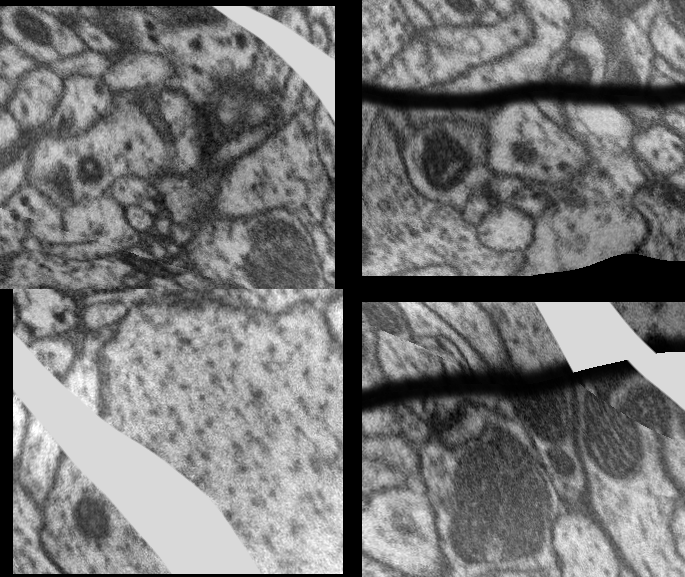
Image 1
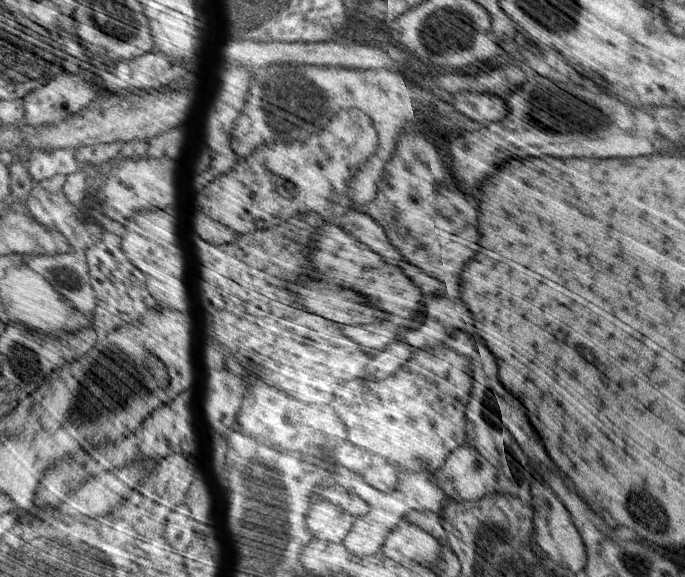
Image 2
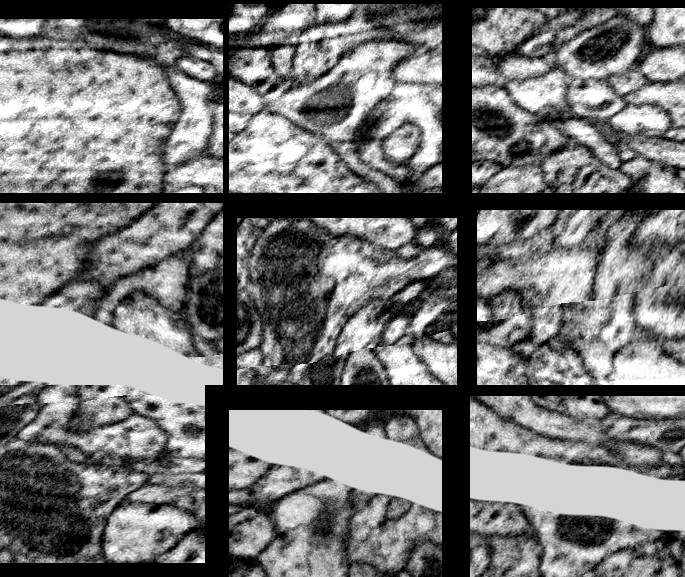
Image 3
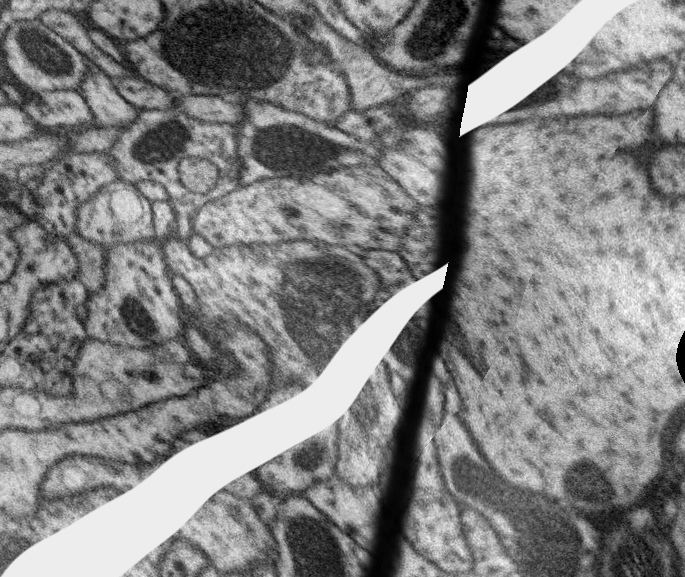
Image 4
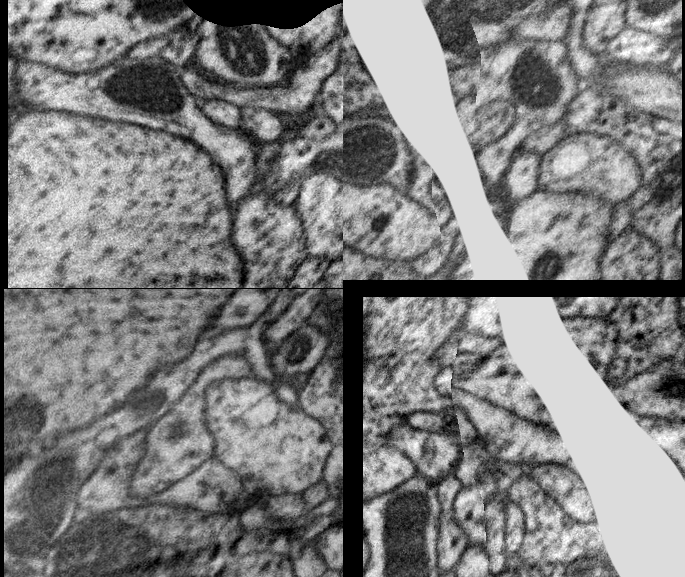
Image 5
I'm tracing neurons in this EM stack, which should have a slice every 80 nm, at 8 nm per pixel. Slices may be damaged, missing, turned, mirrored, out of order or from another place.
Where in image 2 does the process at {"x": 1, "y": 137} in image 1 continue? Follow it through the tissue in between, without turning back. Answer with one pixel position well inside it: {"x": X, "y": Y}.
{"x": 64, "y": 95}

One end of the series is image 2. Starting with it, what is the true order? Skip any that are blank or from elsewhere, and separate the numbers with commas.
2, 5, 4, 3, 1

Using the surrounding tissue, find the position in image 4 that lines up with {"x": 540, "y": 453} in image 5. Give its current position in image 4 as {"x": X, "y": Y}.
{"x": 92, "y": 451}

